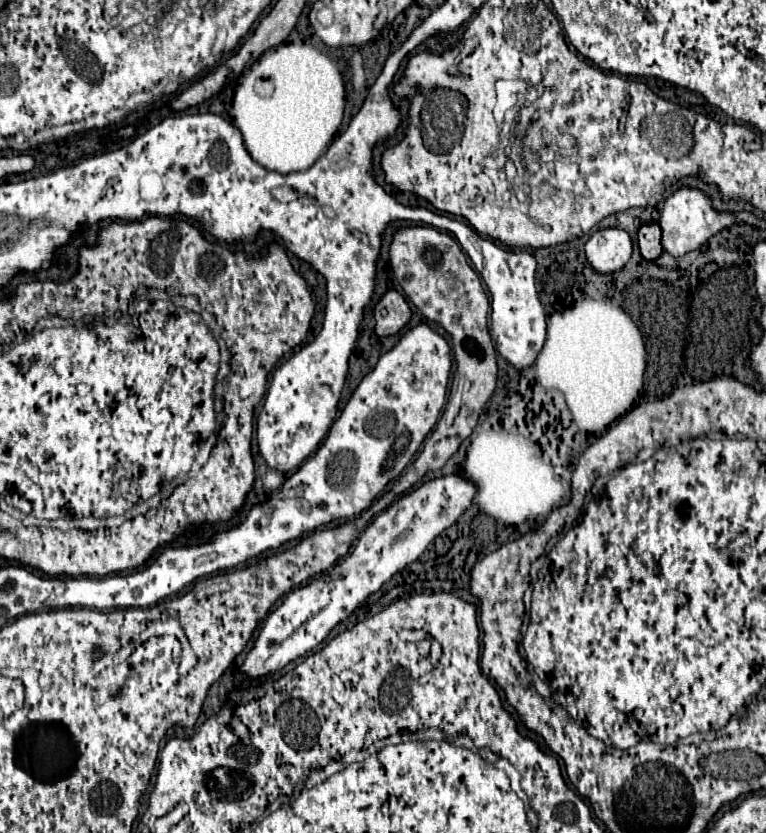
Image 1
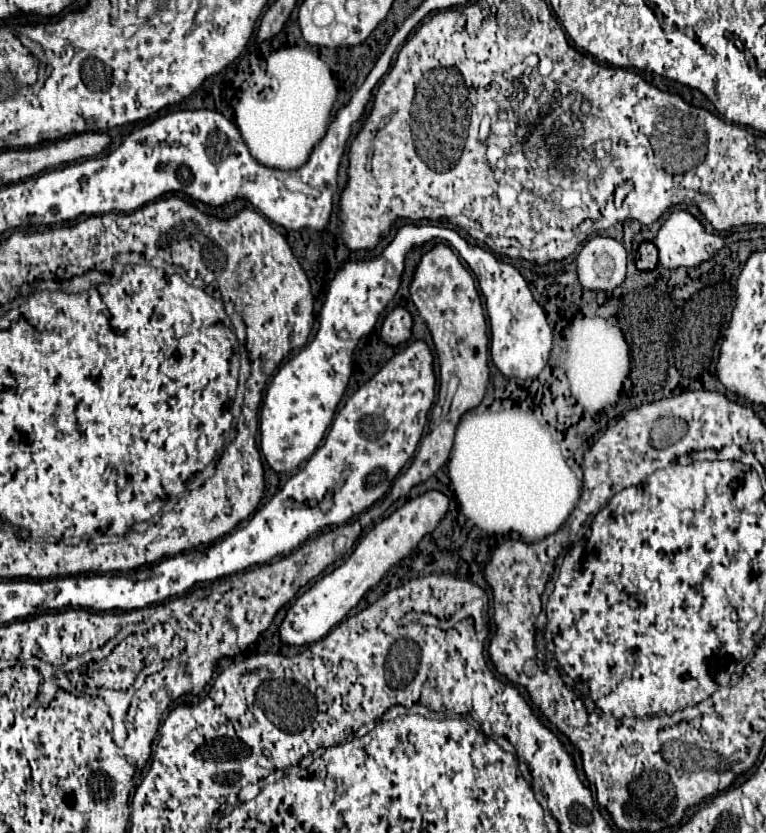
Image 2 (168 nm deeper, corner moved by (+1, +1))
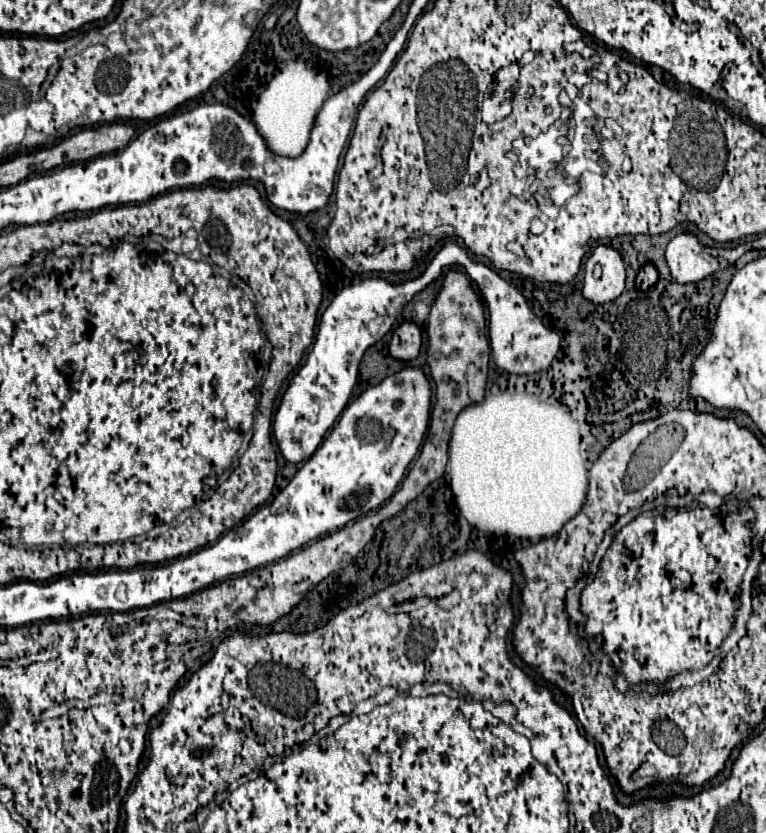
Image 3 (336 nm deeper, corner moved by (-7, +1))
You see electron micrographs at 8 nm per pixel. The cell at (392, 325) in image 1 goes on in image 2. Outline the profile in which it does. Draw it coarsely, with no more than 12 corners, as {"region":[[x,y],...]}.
{"region":[[395,306],[381,324],[381,338],[397,346],[411,338],[411,314]]}

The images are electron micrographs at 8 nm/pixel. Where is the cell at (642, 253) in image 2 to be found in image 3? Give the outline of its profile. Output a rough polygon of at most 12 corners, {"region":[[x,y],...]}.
{"region":[[645,264],[635,278],[639,290],[647,290],[657,282],[653,264]]}

